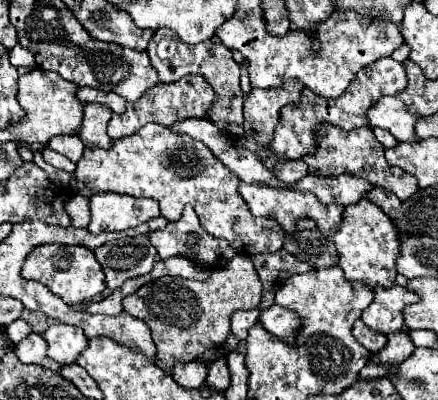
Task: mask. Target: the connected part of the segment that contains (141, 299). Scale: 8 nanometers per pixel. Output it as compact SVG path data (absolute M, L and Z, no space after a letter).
M234 255L234 259L228 263L228 267L212 271L210 279L206 279L206 281L194 281L194 279L182 279L182 277L160 277L156 281L142 285L136 293L132 293L124 299L124 311L128 311L136 319L142 319L150 327L152 339L158 349L156 365L162 371L166 371L168 375L172 375L172 369L176 363L194 361L208 349L214 349L214 351L222 349L226 343L226 337L230 335L232 313L240 311L240 309L258 307L260 291L262 291L262 281L256 273L252 259L246 255Z

